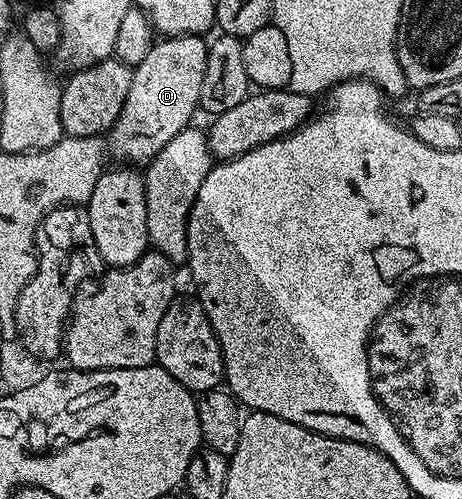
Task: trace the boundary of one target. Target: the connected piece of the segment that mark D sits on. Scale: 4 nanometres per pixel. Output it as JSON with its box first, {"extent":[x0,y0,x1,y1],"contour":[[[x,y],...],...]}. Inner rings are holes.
{"extent":[109,36,208,166],"contour":[[[168,36],[156,39],[155,44],[145,54],[140,64],[134,65],[129,82],[129,94],[125,98],[125,106],[121,106],[121,114],[117,114],[117,122],[112,126],[109,139],[109,152],[116,156],[116,161],[127,166],[146,166],[165,145],[181,134],[194,120],[191,120],[199,108],[201,82],[205,78],[205,62],[207,61],[208,41],[203,36]]]}

